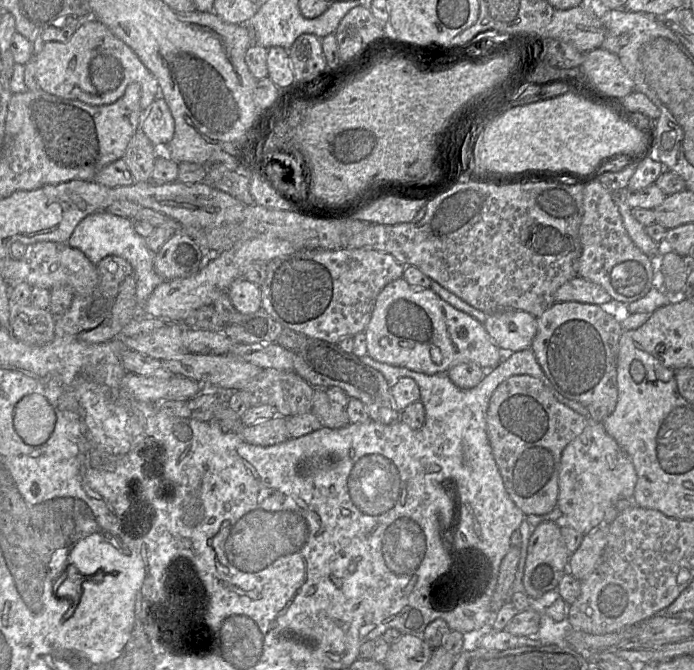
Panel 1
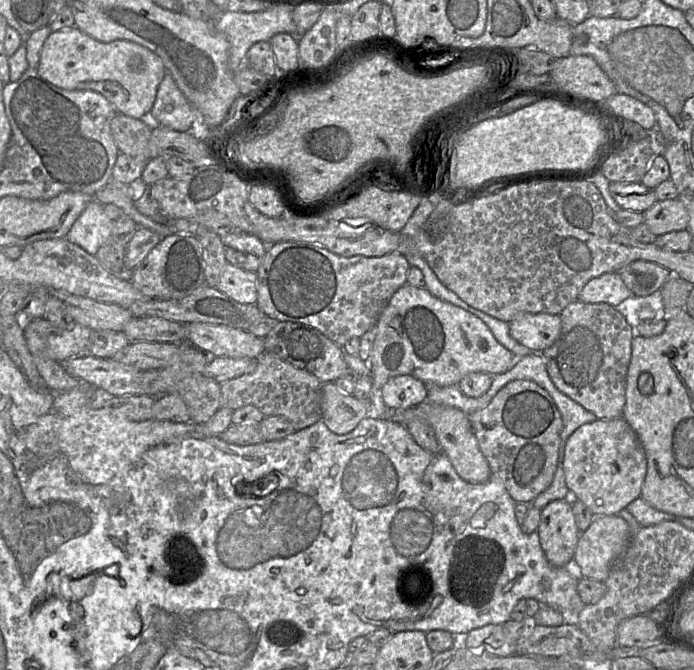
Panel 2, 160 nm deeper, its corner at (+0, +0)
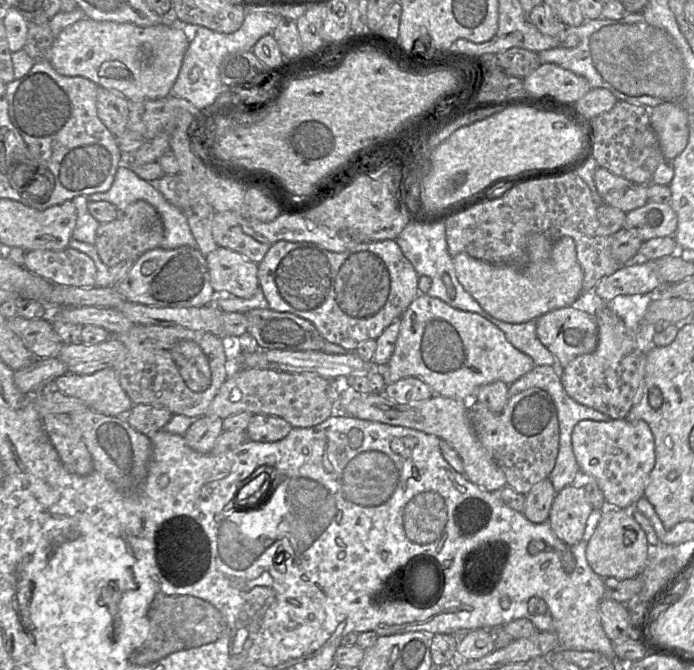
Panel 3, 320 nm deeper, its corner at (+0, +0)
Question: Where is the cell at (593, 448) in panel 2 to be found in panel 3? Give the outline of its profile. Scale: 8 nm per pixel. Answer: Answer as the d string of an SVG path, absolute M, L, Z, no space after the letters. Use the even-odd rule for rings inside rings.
M627 418L582 420L573 428L571 442L581 474L595 479L605 501L621 509L633 508L644 495L655 463L654 437L648 424Z

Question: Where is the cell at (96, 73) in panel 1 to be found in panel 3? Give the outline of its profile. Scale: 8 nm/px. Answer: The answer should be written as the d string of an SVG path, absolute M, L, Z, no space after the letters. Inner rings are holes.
M85 17L62 30L54 39L49 61L59 74L85 77L98 86L119 91L128 101L155 100L170 93L179 74L190 35L190 29L177 22L138 26L132 23L99 22Z

